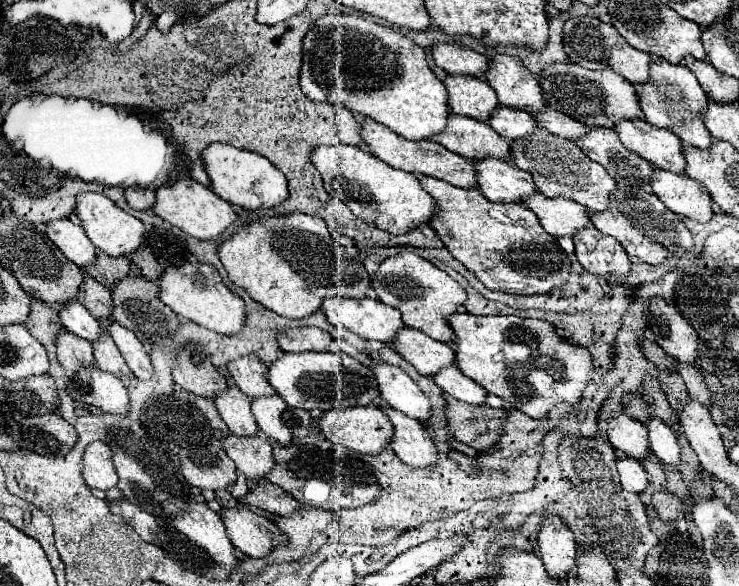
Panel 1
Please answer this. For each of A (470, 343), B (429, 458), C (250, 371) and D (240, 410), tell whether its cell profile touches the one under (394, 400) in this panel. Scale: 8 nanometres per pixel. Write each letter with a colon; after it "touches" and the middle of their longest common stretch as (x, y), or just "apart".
A: apart
B: touches (405, 415)
C: apart
D: apart

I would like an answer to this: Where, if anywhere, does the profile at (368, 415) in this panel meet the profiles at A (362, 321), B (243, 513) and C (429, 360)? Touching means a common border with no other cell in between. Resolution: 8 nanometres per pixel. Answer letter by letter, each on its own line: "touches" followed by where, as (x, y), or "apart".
A: apart
B: apart
C: apart

